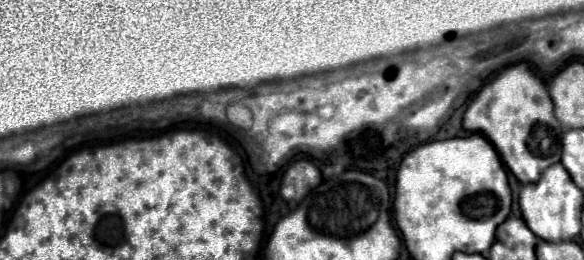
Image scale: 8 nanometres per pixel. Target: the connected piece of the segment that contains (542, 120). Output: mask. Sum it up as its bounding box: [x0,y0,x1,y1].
[462,63,562,183]

